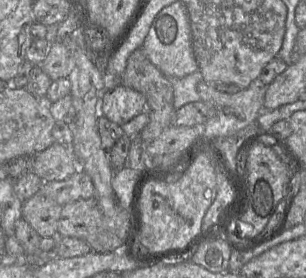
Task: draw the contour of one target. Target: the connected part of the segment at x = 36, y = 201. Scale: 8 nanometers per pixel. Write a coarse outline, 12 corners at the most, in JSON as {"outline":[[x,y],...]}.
{"outline":[[43,194],[22,203],[40,237],[56,237],[62,206]]}

